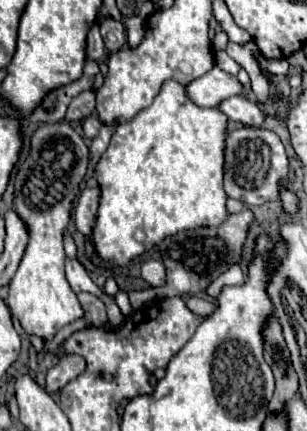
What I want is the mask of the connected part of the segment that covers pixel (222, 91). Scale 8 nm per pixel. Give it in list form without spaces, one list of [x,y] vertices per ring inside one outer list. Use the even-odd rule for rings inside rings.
[[[214,66],[204,78],[196,78],[196,82],[190,82],[186,86],[186,94],[202,108],[214,108],[224,98],[230,98],[234,94],[244,94],[244,86],[238,82],[236,76],[226,74],[218,66]]]

